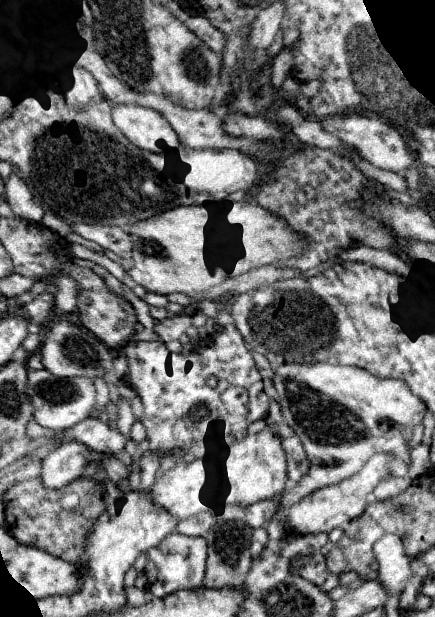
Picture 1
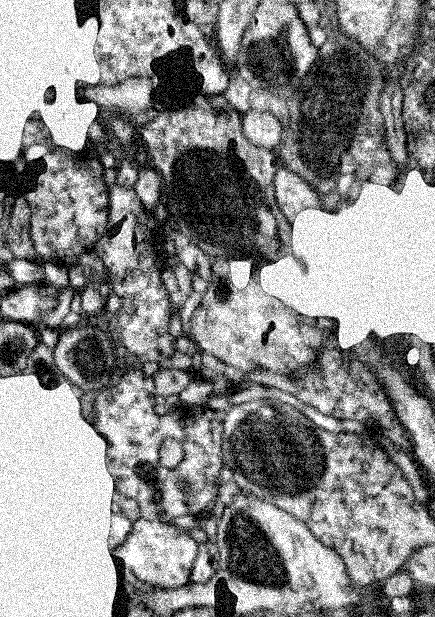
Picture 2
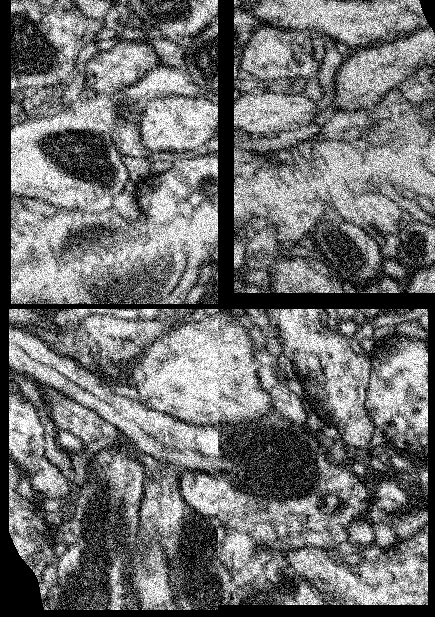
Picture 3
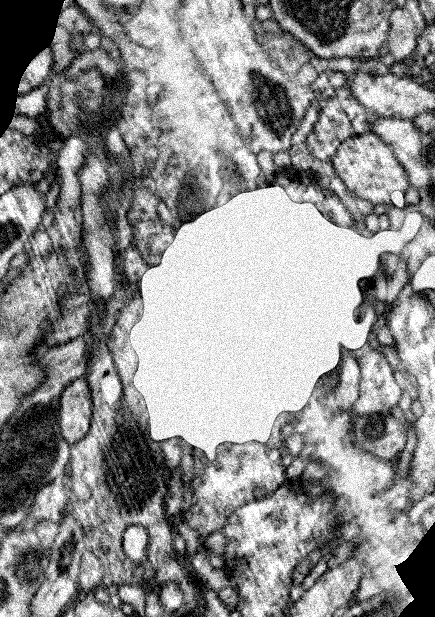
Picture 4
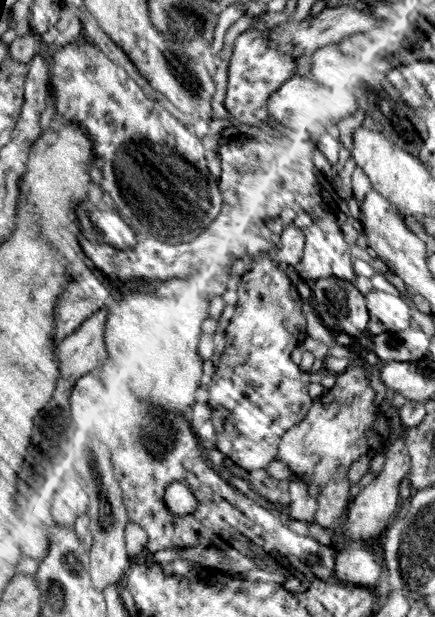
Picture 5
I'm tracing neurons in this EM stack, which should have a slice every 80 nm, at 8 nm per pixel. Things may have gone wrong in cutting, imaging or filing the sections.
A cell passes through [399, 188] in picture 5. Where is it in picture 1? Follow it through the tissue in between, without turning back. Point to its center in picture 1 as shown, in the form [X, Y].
[187, 490]

